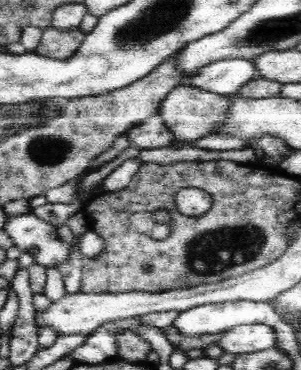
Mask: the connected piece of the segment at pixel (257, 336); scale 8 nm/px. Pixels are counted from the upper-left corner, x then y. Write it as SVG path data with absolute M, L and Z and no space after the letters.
M263 322L237 325L231 329L219 331L217 343L225 352L244 354L271 349L277 345L275 329Z

